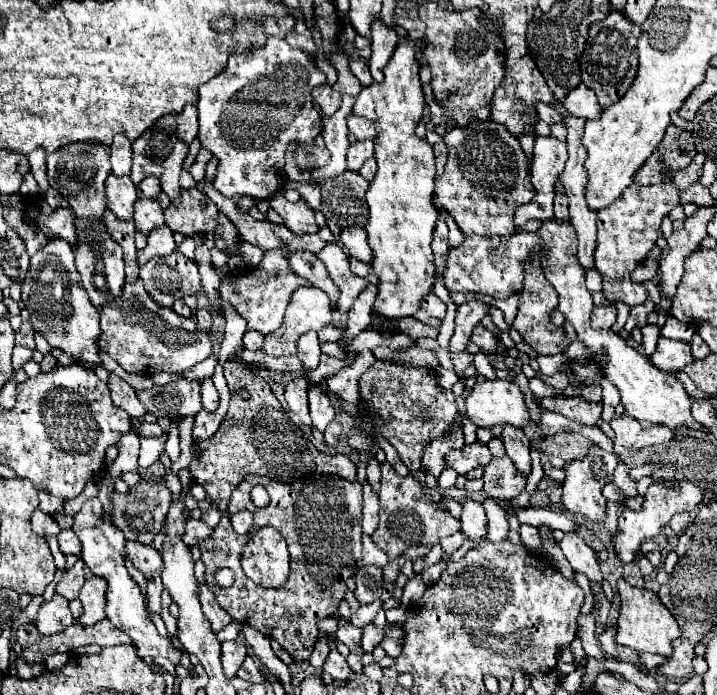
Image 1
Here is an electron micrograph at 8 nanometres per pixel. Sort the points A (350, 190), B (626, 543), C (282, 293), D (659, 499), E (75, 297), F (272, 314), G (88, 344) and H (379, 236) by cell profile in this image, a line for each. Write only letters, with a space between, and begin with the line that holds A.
A
B D
C F
E G
H

